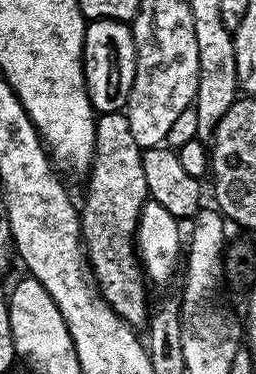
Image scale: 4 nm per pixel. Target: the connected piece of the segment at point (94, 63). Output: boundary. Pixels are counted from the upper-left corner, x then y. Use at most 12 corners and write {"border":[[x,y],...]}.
{"border":[[88,21],[87,94],[99,114],[126,111],[137,52],[130,25]]}

